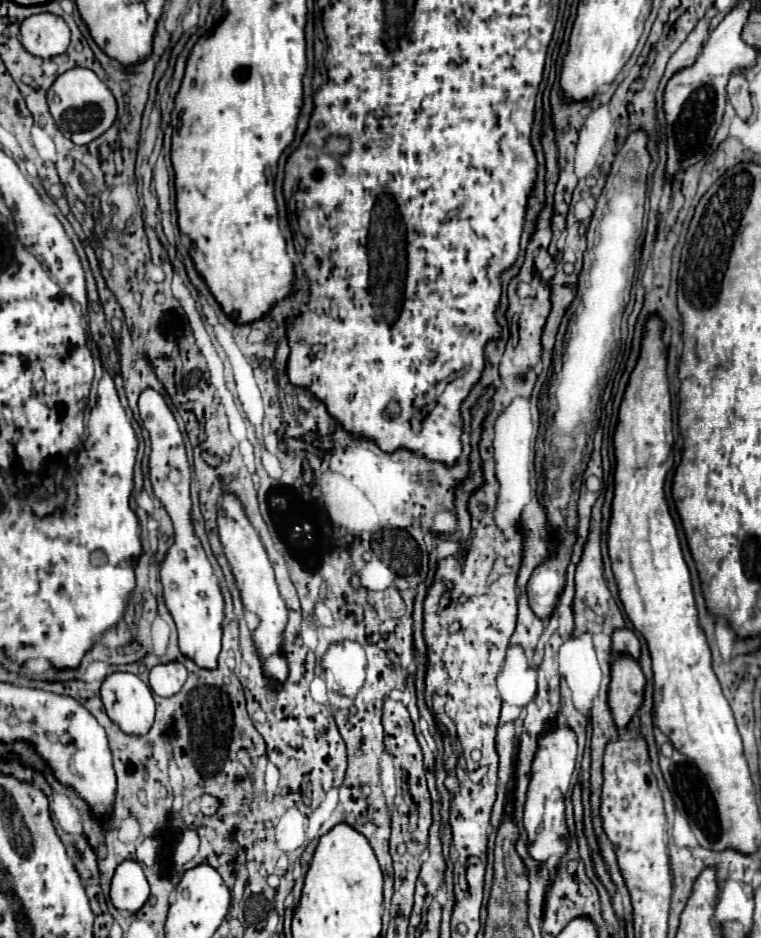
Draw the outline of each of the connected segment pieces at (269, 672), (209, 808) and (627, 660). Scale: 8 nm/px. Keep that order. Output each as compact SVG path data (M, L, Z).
M224 495L220 509L218 509L218 533L224 547L224 555L232 567L232 575L236 579L236 587L240 591L240 599L246 611L260 617L258 627L252 631L252 641L256 655L262 661L262 673L266 679L274 681L278 687L288 679L288 659L282 649L282 635L288 623L288 609L284 599L278 593L278 585L274 581L274 571L268 561L266 549L260 543L256 529L250 525L242 503L234 495Z
M202 795L202 813L204 815L214 815L220 807L220 801L212 795Z
M616 655L612 667L612 679L608 689L608 707L618 729L624 729L642 705L646 679L638 661L626 655Z

